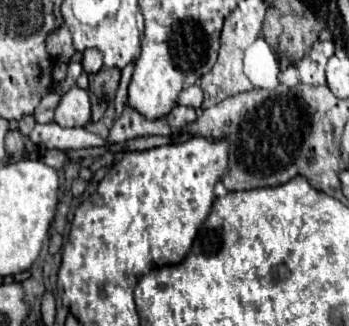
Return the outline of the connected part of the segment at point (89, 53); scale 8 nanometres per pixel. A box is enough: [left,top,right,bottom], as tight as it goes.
[81,48,103,74]

